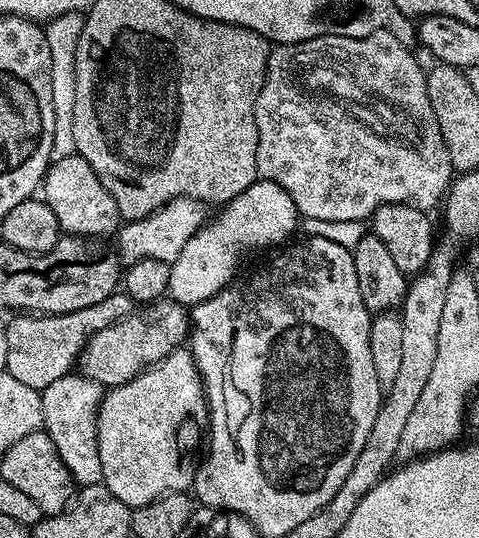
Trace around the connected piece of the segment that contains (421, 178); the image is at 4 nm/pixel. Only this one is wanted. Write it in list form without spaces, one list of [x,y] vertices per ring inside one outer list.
[[[377,30],[371,34],[363,34],[355,36],[352,34],[325,34],[319,38],[312,40],[304,40],[303,42],[293,42],[287,46],[278,44],[270,51],[270,59],[266,62],[266,79],[260,88],[260,96],[256,96],[256,104],[254,105],[254,115],[256,116],[256,132],[258,133],[258,143],[256,144],[256,164],[258,165],[259,175],[265,181],[280,184],[280,188],[284,188],[284,192],[288,192],[292,196],[292,200],[296,204],[299,215],[303,219],[311,218],[312,220],[352,220],[353,222],[362,222],[369,219],[375,210],[379,210],[384,204],[404,204],[405,206],[415,206],[421,210],[433,211],[433,206],[445,199],[452,179],[455,177],[456,171],[452,160],[448,156],[448,148],[444,144],[444,136],[440,136],[440,124],[436,124],[436,112],[432,112],[432,100],[428,100],[428,84],[426,83],[427,71],[422,70],[420,63],[414,59],[415,51],[409,46],[400,44],[400,40],[390,30]]]

